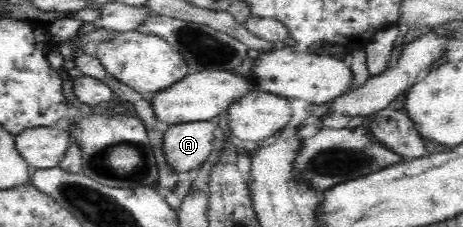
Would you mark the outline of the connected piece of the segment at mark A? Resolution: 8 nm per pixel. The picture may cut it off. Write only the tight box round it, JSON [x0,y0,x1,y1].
[163,120,217,177]

